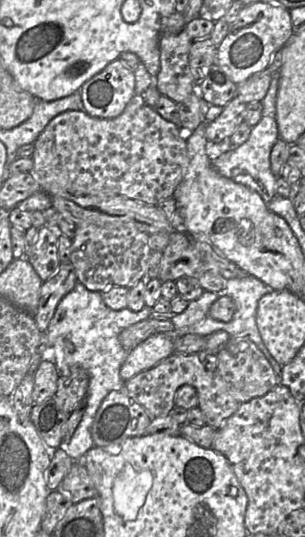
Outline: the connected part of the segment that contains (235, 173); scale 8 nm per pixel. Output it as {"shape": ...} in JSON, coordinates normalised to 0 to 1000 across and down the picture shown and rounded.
{"shape":[[[918,130],[892,136],[882,166],[856,188],[862,196],[859,218],[823,238],[813,259],[793,270],[692,296],[698,311],[728,328],[836,354],[872,380],[905,365],[905,337],[911,333],[889,318],[885,291],[892,274],[915,257],[905,227],[905,179],[915,145]]]}

